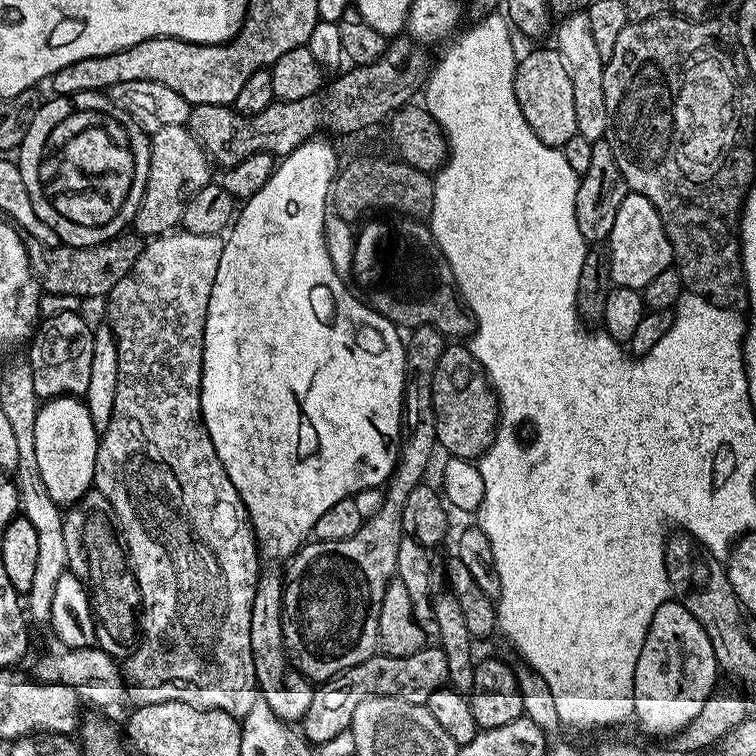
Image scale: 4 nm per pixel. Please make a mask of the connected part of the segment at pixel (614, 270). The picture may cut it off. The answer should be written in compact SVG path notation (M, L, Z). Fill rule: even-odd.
M629 191L628 196L622 198L622 206L618 206L618 215L614 217L614 230L610 230L606 247L610 258L612 283L618 288L642 290L646 286L646 282L651 282L655 276L662 274L662 270L673 267L674 264L670 238L662 226L662 218L658 218L658 210L654 210L650 198L642 198L642 194L637 192Z

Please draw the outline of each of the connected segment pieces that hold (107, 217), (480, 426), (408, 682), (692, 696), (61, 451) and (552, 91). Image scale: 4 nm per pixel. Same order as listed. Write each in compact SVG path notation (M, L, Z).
M104 92L53 95L51 99L41 103L18 149L19 165L22 178L26 181L26 191L30 194L30 202L34 202L38 218L42 218L42 222L46 222L46 226L58 234L61 244L68 244L71 248L105 244L131 225L142 202L150 170L149 133Z
M449 343L444 349L442 358L438 358L438 366L434 370L432 397L436 419L436 442L443 451L444 448L448 451L449 457L457 456L463 460L476 462L494 442L496 426L500 423L500 404L496 401L496 392L492 388L492 383L488 381L488 376L484 373L478 358L474 358L471 347L464 345L463 348L460 344L463 343Z
M426 646L420 652L409 656L371 656L366 662L321 683L313 691L310 710L302 721L302 735L313 745L325 744L330 742L330 738L334 738L334 734L342 734L351 729L354 710L358 710L358 705L366 702L366 698L397 696L400 700L427 705L430 694L447 684L446 654L438 646Z
M679 602L658 606L648 627L642 654L638 654L638 666L634 666L632 715L635 723L640 723L641 730L648 736L679 736L714 695L716 674L714 648L698 619Z
M55 396L52 400L43 401L34 422L34 451L38 458L38 470L42 473L42 482L46 482L46 491L54 502L61 506L79 505L80 500L93 487L94 462L98 433L94 422L90 422L90 410L83 399L74 396Z
M544 46L533 47L536 49L517 63L514 94L530 130L534 130L534 134L538 134L546 146L563 149L570 138L578 135L574 118L574 86L562 54L552 46L540 47Z

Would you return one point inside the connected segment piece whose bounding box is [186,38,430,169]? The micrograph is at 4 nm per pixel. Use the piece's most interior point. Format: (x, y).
(368, 94)

